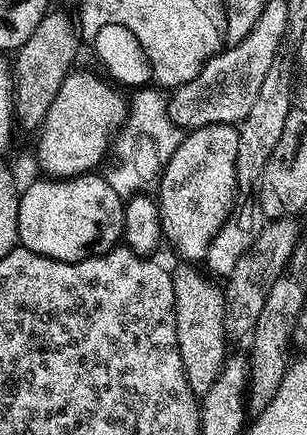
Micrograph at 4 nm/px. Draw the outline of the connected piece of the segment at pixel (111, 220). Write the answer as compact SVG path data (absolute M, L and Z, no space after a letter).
M98 173L35 182L19 195L19 242L27 250L62 262L105 254L122 239L124 199Z

